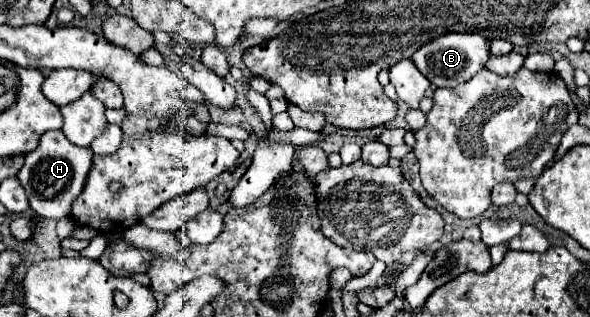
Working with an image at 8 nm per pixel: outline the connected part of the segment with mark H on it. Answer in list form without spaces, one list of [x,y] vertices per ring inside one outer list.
[[[47,131],[35,151],[25,157],[17,179],[21,181],[31,209],[49,219],[63,219],[71,215],[71,203],[81,195],[89,169],[93,165],[93,151],[73,145],[63,131]]]

